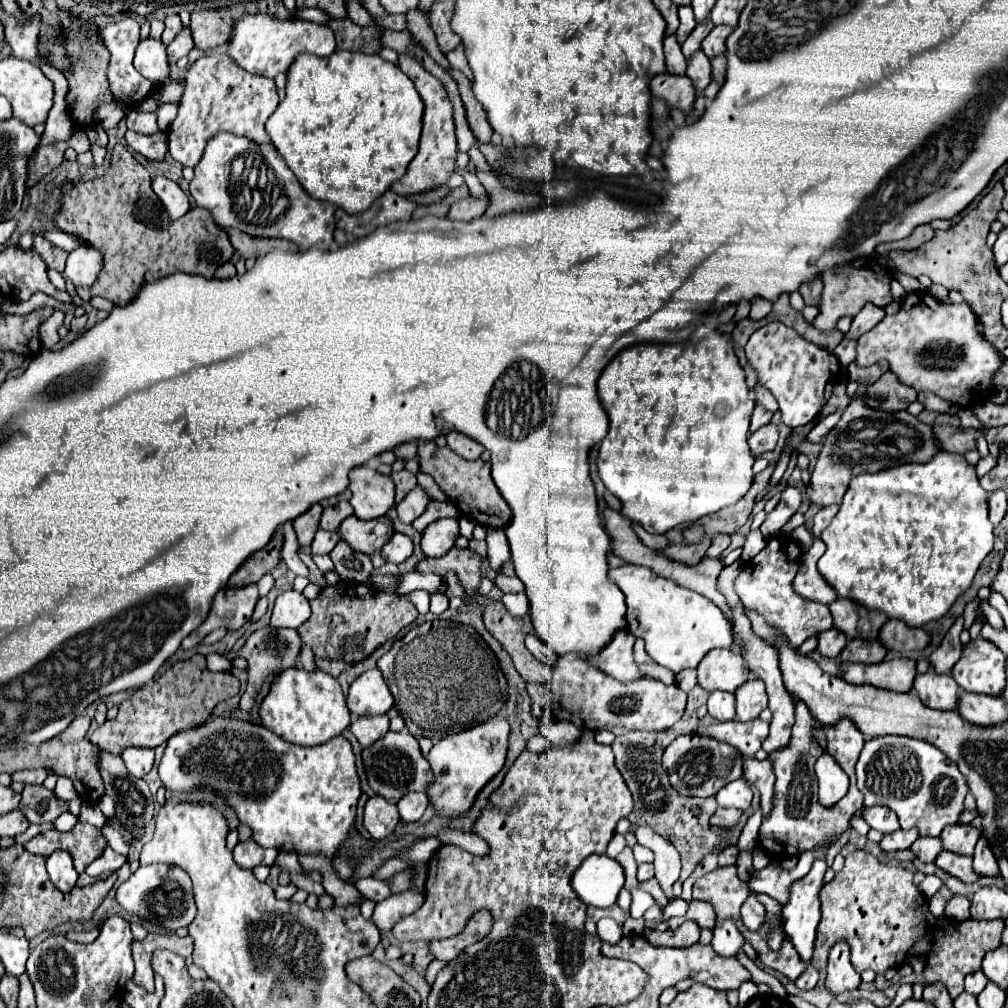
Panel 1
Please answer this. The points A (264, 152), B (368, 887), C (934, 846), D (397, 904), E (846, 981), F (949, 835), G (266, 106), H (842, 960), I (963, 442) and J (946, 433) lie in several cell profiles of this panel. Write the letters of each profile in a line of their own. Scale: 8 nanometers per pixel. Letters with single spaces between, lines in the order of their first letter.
A
B
C
D
E H
F
G
I J

